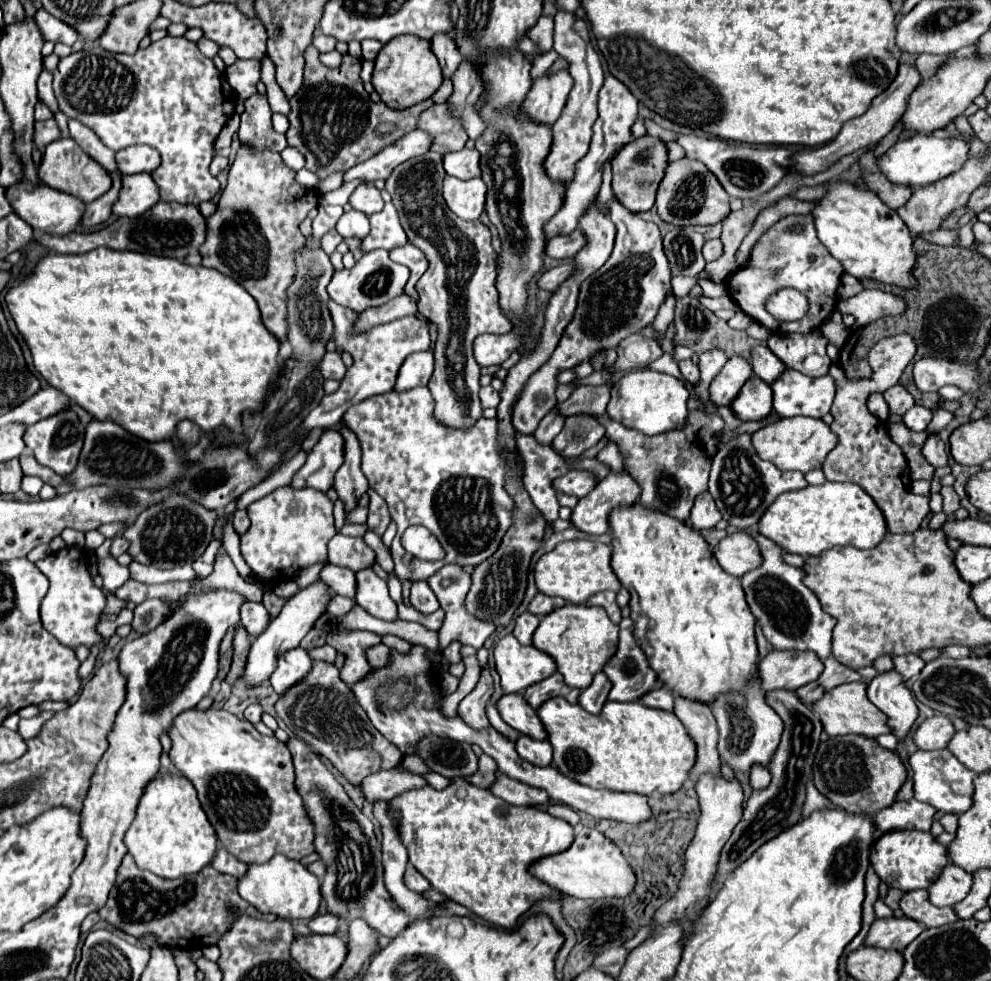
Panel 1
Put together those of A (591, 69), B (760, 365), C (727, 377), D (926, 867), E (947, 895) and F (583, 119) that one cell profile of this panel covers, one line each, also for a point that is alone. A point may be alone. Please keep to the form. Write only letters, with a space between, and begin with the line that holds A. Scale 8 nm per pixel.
A F
B
C
D
E

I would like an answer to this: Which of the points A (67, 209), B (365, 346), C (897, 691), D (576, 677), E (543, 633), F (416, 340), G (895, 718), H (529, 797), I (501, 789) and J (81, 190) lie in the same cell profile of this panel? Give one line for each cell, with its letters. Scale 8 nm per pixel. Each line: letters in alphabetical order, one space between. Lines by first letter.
A
B F
C G
D E
H I
J

